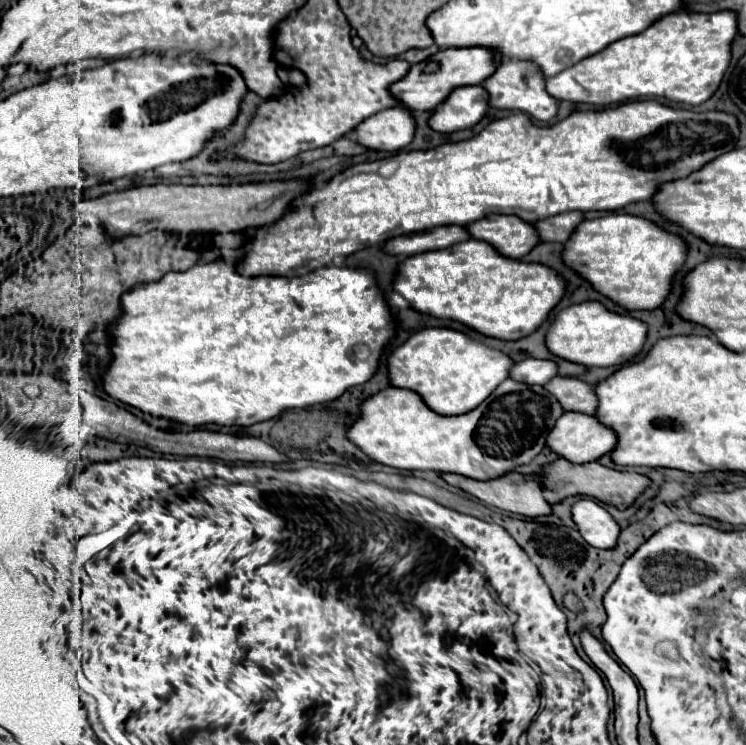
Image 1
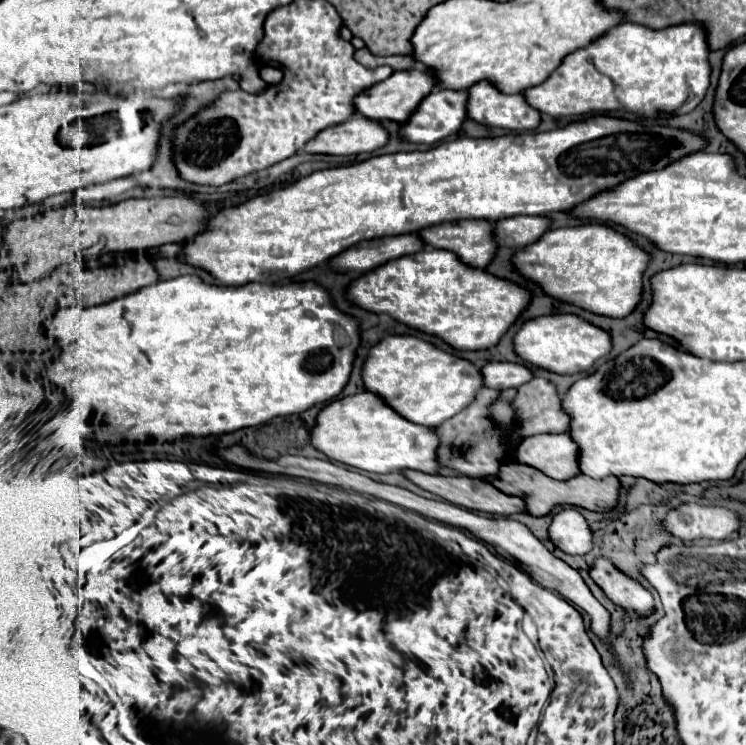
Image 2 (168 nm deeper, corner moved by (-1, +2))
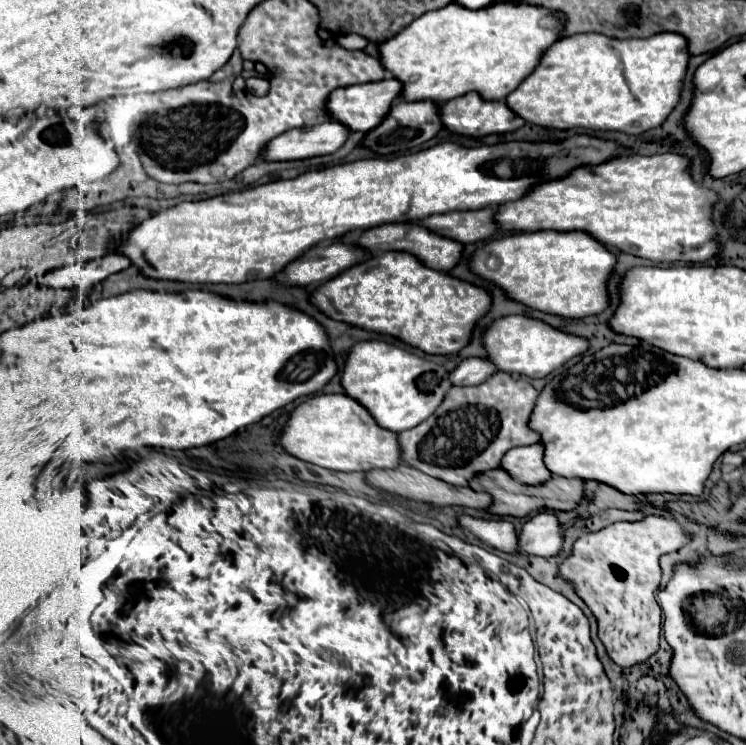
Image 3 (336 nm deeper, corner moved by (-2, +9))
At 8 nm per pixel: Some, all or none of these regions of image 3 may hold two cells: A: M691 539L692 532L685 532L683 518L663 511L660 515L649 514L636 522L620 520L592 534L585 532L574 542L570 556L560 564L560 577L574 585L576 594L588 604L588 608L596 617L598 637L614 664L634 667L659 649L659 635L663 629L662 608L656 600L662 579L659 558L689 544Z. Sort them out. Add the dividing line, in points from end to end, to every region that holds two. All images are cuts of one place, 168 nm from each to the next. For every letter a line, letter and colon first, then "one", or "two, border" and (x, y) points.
A: one

